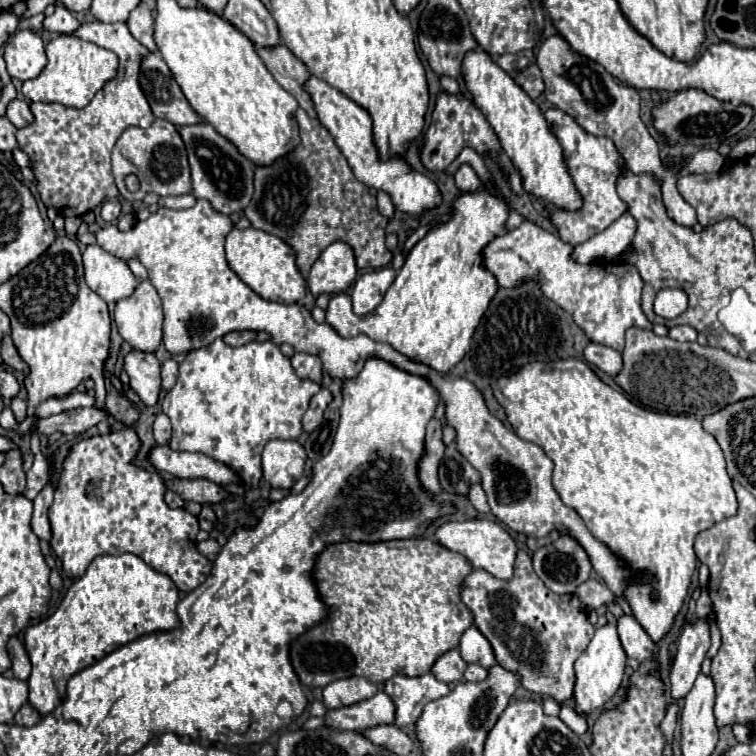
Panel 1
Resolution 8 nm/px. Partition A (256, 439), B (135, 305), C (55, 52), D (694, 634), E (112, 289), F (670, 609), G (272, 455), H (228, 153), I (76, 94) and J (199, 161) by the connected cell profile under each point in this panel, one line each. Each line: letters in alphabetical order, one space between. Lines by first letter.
A
B
C I
D
E
F
G
H J

